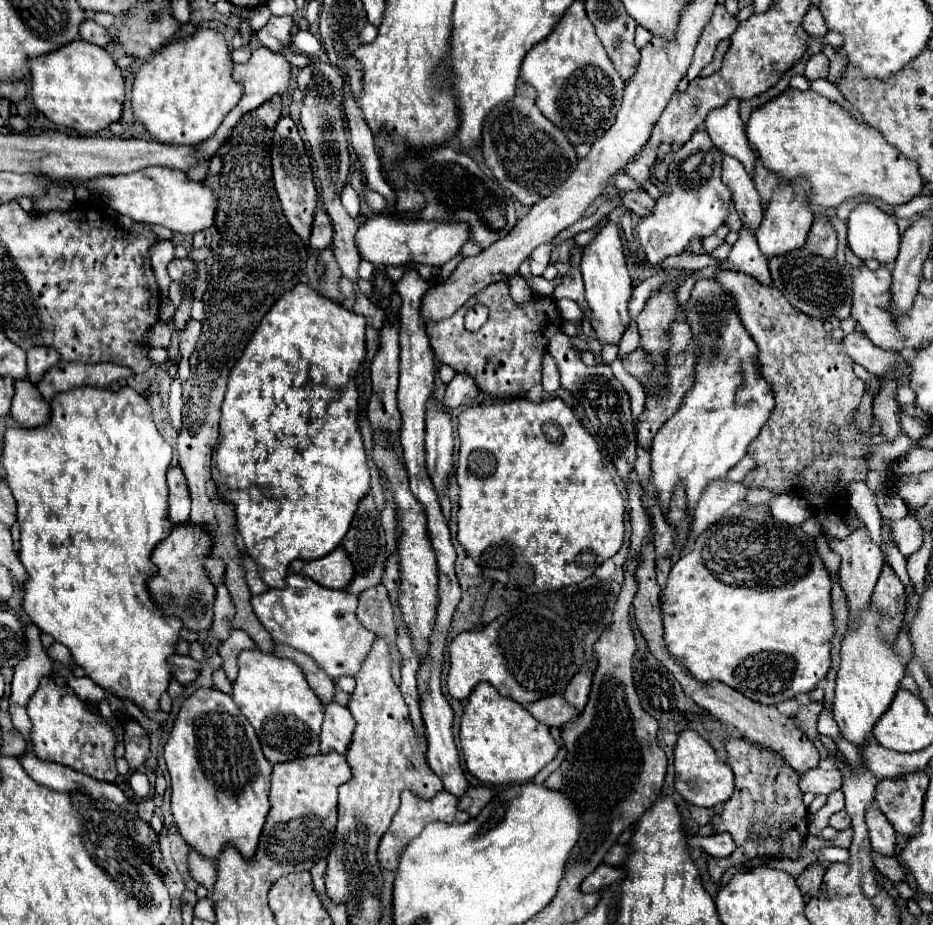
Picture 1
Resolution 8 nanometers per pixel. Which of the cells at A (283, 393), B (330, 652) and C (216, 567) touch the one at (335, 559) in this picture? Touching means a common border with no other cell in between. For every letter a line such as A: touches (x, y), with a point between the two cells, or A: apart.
A: touches (312, 559)
B: touches (316, 581)
C: apart

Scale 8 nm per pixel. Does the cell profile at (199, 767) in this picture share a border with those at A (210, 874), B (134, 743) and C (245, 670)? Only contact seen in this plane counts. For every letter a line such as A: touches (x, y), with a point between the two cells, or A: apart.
A: touches (203, 855)
B: apart
C: touches (253, 728)

